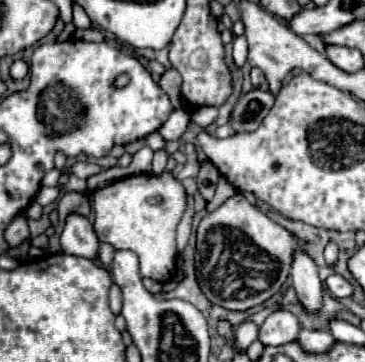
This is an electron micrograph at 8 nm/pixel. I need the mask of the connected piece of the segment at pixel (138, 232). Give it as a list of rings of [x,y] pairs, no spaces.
[[[169,172],[159,176],[139,174],[121,178],[91,194],[95,212],[95,232],[101,242],[133,250],[139,256],[141,276],[169,282],[175,276],[177,246],[175,228],[185,212],[185,188]]]

